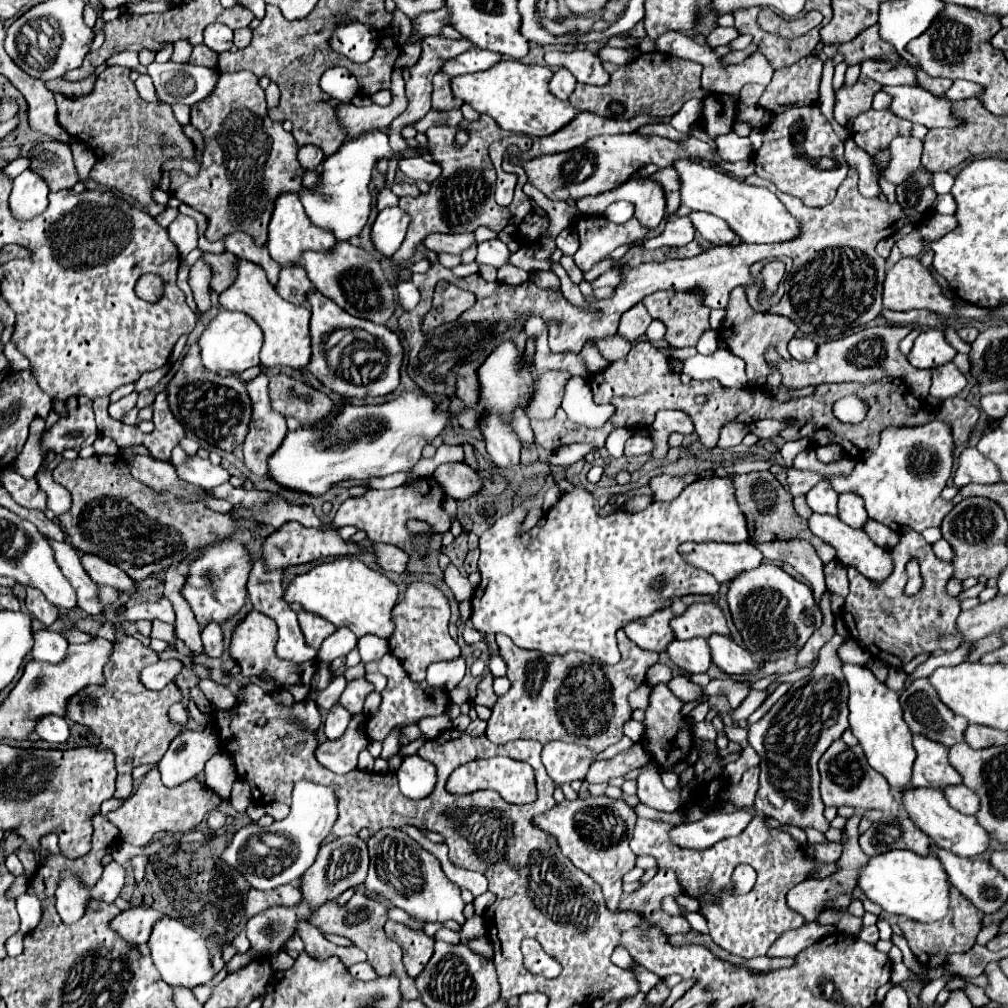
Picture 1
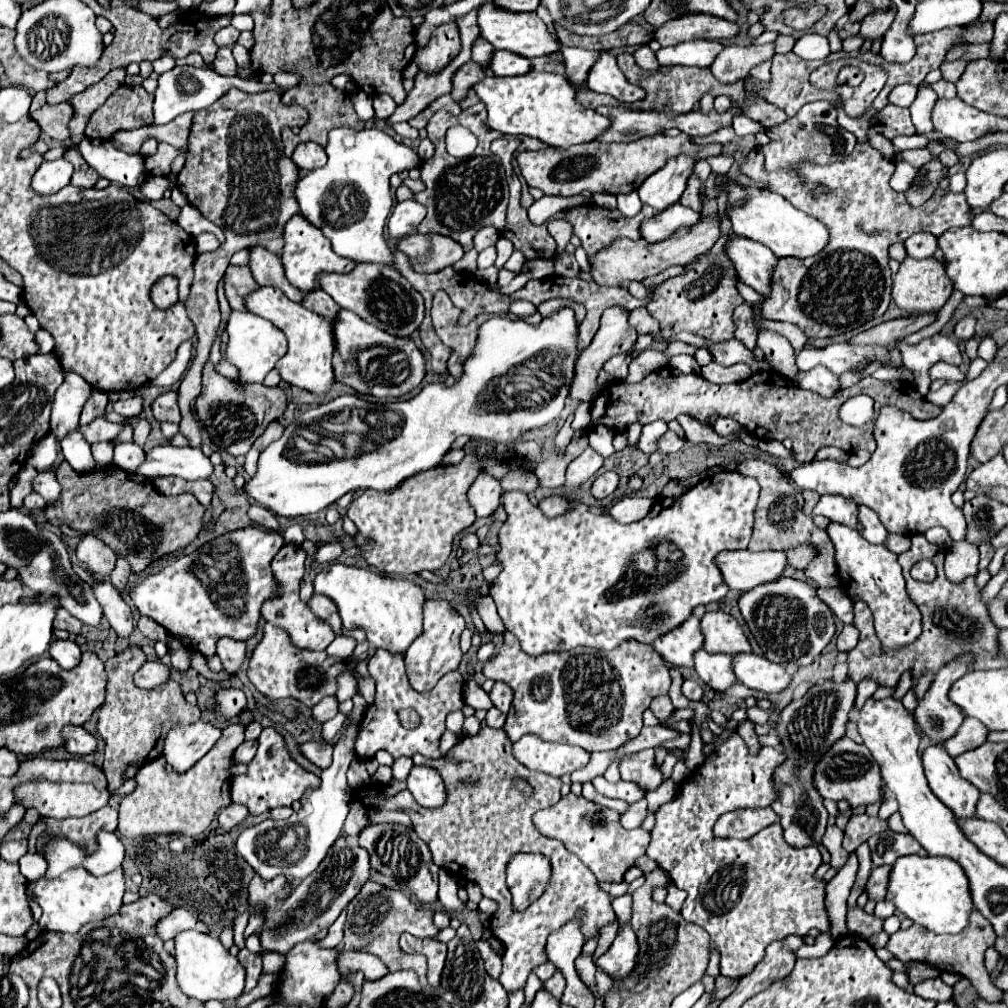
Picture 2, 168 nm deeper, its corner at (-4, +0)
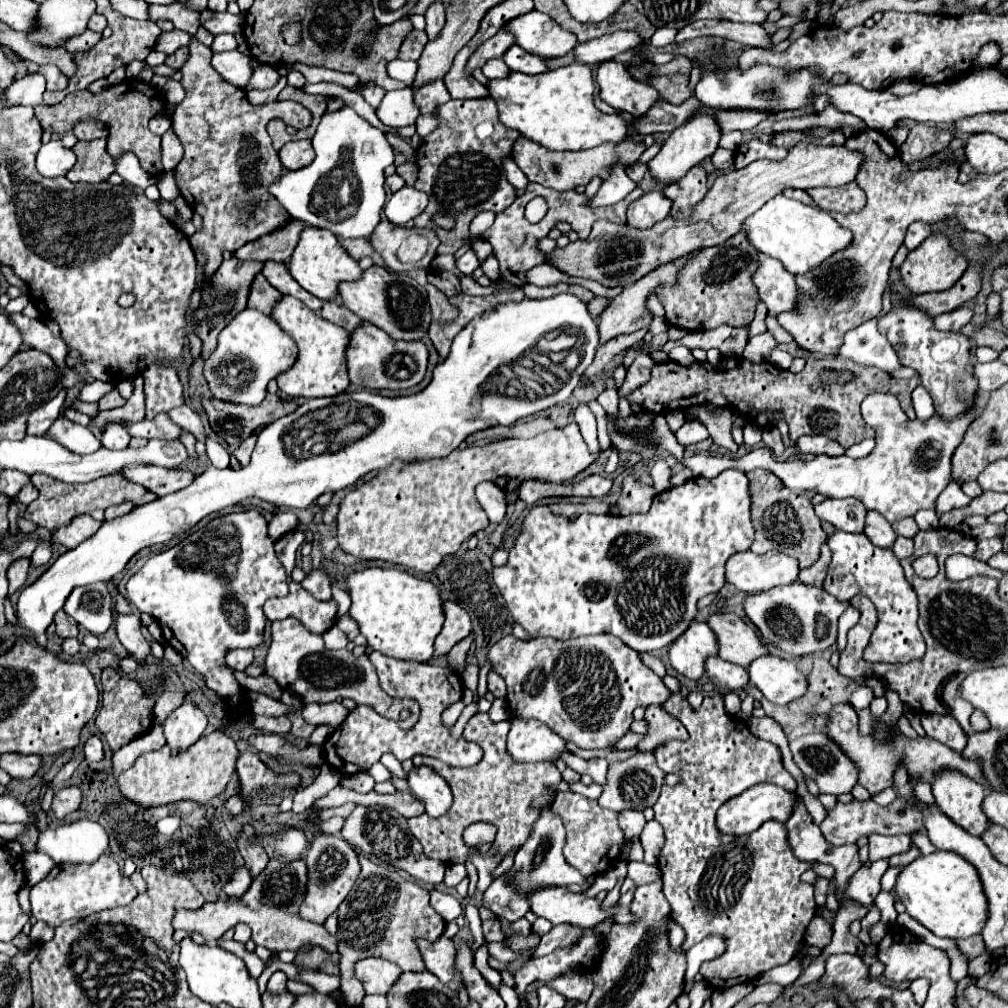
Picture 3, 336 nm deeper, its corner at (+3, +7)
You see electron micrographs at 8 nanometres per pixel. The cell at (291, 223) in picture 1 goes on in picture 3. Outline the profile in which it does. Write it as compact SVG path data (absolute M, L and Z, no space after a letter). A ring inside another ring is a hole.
M312 225L302 229L298 245L288 263L288 271L292 273L296 283L300 283L300 287L304 287L308 293L312 293L324 301L336 299L336 285L340 281L354 281L354 279L360 279L360 275L362 275L362 269L346 253L346 249L342 249L338 239L330 231L316 229Z

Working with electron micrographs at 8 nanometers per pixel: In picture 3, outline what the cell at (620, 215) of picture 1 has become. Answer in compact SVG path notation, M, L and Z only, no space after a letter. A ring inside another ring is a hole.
M616 167L612 171L612 175L608 179L604 179L600 191L596 193L594 199L590 199L592 207L600 207L600 205L614 205L618 201L622 201L628 193L632 193L636 189L636 183L626 175L624 167Z

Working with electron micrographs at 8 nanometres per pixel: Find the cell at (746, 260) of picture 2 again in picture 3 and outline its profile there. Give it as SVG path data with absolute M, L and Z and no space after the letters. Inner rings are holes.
M758 253L758 267L756 267L756 275L752 279L754 279L758 295L766 303L770 315L778 315L796 305L794 275L788 273L780 261L776 261L764 253Z

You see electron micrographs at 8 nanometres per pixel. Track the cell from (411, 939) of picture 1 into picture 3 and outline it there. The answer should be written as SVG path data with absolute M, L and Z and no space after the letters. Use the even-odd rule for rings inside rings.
M440 937L436 941L416 939L416 943L424 957L426 969L434 973L442 983L448 983L454 977L454 955L456 955L454 941L448 937Z

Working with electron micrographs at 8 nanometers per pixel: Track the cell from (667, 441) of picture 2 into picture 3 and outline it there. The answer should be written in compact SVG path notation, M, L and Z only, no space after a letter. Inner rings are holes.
M688 421L678 431L674 431L674 435L676 435L676 439L678 439L680 445L688 447L692 443L704 441L708 437L708 431L706 431L706 427L700 421Z

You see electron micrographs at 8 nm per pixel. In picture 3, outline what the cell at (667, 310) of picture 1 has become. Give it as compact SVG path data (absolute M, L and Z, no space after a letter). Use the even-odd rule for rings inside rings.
M740 231L720 245L692 253L692 257L688 257L684 267L678 271L676 283L660 285L656 289L656 297L666 309L666 321L674 327L688 331L708 331L720 325L742 327L752 321L758 301L758 293L752 283L754 271L756 249L748 243L744 231Z

